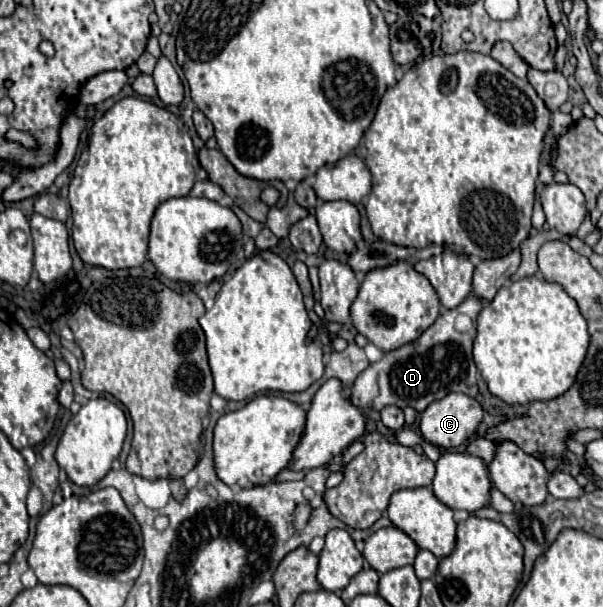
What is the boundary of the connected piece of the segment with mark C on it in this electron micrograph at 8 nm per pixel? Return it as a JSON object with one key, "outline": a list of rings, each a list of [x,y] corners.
{"outline":[[[449,393],[447,397],[431,403],[423,411],[419,429],[421,429],[423,439],[429,441],[431,445],[441,447],[441,449],[457,449],[457,447],[469,443],[471,435],[477,431],[477,425],[481,423],[481,417],[483,417],[483,409],[473,397],[469,397],[465,393]]]}

